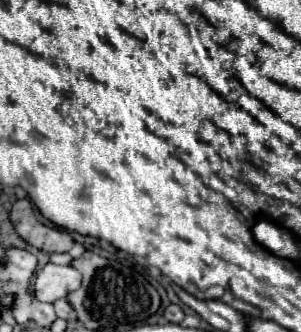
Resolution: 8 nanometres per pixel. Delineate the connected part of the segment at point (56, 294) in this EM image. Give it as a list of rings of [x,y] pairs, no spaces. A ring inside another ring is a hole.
[[[44,265],[34,281],[34,297],[38,301],[54,303],[80,287],[80,271],[70,265]]]

